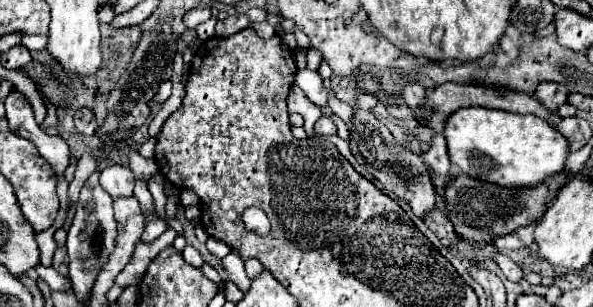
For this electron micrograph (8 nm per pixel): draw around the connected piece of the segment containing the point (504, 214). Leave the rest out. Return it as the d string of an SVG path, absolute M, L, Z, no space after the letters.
M561 171L559 175L551 177L545 185L539 185L527 191L507 191L503 187L495 187L479 179L471 179L469 175L461 173L445 189L449 221L453 223L455 231L471 243L471 247L477 247L479 243L489 243L497 235L513 233L517 227L523 227L541 219L547 207L551 205L551 201L557 197L557 191L565 185L565 181L567 181L567 175L565 171Z

